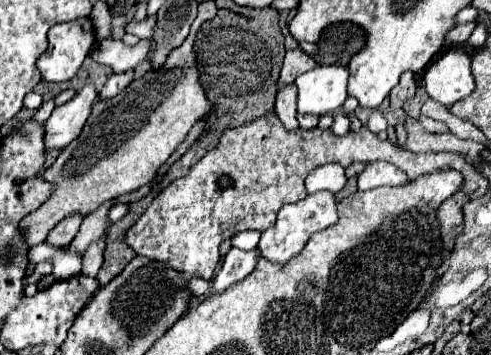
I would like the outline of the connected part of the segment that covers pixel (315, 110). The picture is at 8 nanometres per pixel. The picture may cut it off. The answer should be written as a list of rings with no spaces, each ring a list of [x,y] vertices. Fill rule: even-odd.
[[[318,65],[298,75],[298,113],[326,115],[342,107],[348,97],[348,75],[344,65]]]

